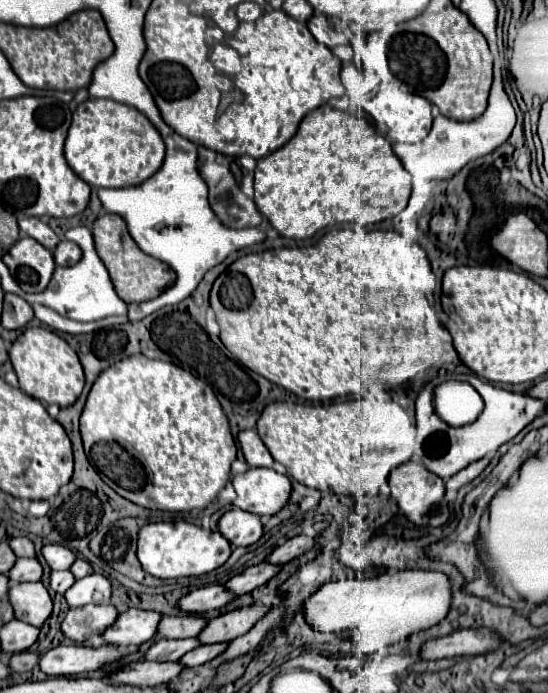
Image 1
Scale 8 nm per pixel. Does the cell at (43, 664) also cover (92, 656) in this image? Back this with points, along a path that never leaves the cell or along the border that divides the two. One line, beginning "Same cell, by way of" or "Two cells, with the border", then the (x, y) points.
Same cell, by way of (68, 661)

